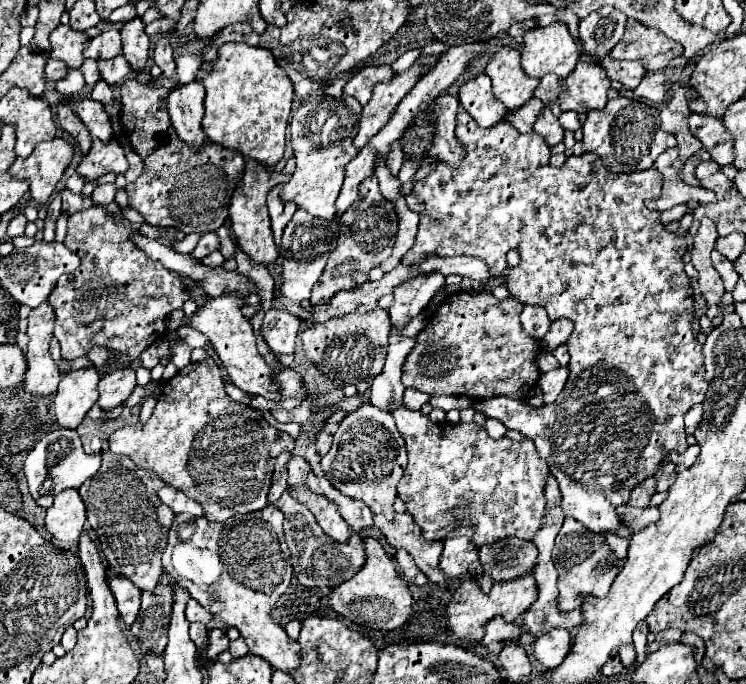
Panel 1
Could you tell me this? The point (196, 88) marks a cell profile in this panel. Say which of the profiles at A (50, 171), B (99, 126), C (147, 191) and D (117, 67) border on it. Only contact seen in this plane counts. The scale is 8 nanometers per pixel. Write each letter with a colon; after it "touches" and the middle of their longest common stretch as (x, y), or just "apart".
A: apart
B: apart
C: touches (174, 127)
D: apart

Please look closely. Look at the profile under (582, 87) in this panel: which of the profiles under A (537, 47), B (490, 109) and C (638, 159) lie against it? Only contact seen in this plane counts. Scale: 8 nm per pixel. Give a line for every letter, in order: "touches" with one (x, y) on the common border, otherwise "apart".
A: touches (574, 68)
B: apart
C: touches (598, 108)

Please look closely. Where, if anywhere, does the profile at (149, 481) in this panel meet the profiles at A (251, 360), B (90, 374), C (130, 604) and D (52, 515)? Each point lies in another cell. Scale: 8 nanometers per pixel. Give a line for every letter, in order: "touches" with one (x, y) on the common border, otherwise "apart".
A: apart
B: touches (80, 422)
C: touches (129, 580)
D: touches (84, 506)

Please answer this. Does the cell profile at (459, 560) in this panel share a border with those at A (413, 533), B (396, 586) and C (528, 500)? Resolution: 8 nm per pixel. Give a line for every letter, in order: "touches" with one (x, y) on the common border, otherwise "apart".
A: touches (438, 561)
B: apart
C: touches (464, 526)

